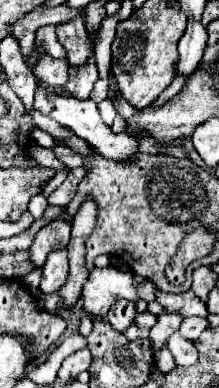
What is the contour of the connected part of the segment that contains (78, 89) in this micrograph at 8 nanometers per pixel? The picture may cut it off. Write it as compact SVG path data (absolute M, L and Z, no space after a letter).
M91 58L83 68L71 66L71 74L69 74L69 82L65 84L65 90L79 100L87 100L97 78L99 78L99 74L97 74L97 66L95 66L95 58Z

